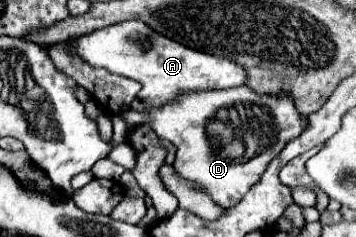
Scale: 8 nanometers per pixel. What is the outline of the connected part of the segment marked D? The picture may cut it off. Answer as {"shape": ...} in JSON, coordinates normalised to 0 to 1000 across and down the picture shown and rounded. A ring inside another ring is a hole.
{"shape":[[[671,363],[671,371],[638,371],[638,380],[570,380],[570,388],[531,388],[503,405],[492,430],[463,439],[458,456],[424,456],[424,464],[362,464],[346,473],[357,523],[396,523],[396,515],[424,515],[430,549],[441,557],[441,574],[480,591],[497,616],[497,667],[486,709],[525,759],[553,768],[565,793],[576,793],[587,810],[587,827],[626,878],[649,878],[660,869],[688,819],[694,802],[728,759],[728,743],[739,734],[739,709],[750,709],[750,692],[795,633],[795,616],[823,591],[829,574],[840,574],[840,557],[857,540],[857,498],[829,464],[823,422],[812,405],[728,405],[711,397],[699,371]],[[621,464],[643,473],[643,464],[666,464],[666,506],[654,515],[654,498],[643,498],[632,481],[632,498],[621,489]],[[615,523],[632,523],[638,549],[660,549],[649,591],[632,599],[615,565]]]}

